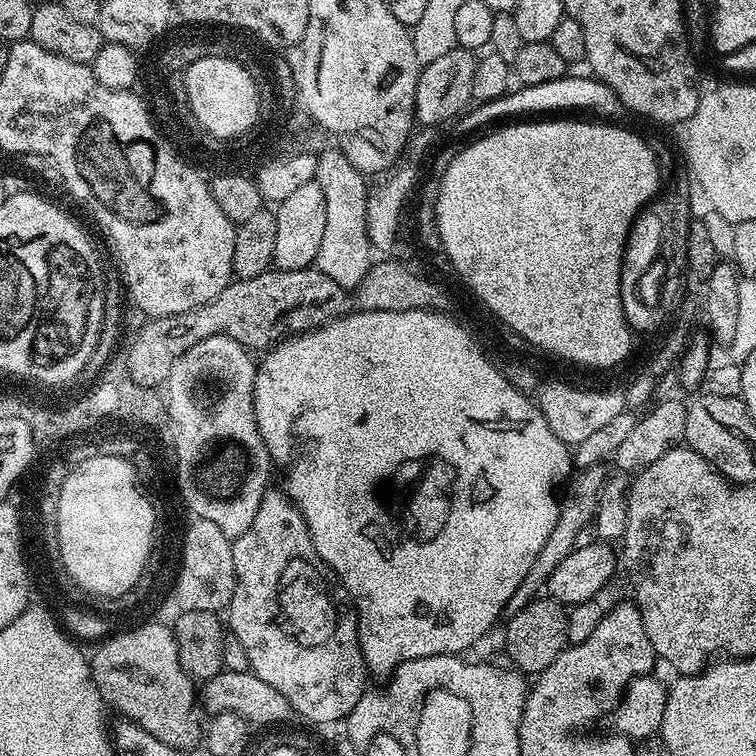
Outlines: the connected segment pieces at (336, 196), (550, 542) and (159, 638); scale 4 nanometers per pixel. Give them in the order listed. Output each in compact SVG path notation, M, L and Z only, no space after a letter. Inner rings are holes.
M333 150L333 152L319 153L316 161L315 183L320 185L322 198L326 198L326 230L322 234L322 246L318 246L314 266L322 274L334 278L334 282L338 282L338 286L349 290L356 288L358 282L362 282L362 278L366 278L369 268L374 263L374 247L368 238L367 230L367 198L370 184L364 180L367 180L365 173L356 169L354 162L350 162L350 158L346 158L344 152Z
M604 464L581 468L563 485L558 496L558 522L554 522L554 530L550 533L550 538L546 538L546 546L542 546L542 550L538 550L538 554L534 558L534 566L530 566L530 574L526 574L522 586L518 586L518 590L510 598L507 607L509 613L525 608L539 593L536 591L539 588L541 591L547 585L550 574L554 574L554 570L558 570L562 558L566 558L571 552L576 551L577 535L590 527L592 516L596 512L600 491L606 479L604 470L606 470Z
M169 625L163 628L144 628L143 631L133 632L132 636L115 641L112 637L101 643L96 653L91 653L92 680L96 689L103 690L104 696L118 706L118 712L123 719L131 720L133 724L142 726L154 738L166 742L181 750L187 750L192 743L199 741L202 736L202 724L196 721L198 712L198 688L187 670L180 665L180 655L176 645L176 637Z

